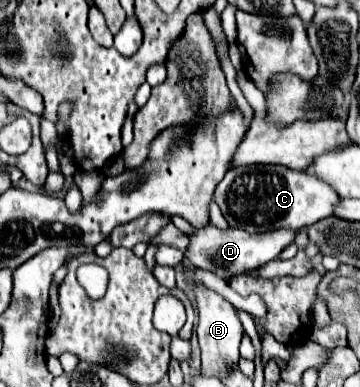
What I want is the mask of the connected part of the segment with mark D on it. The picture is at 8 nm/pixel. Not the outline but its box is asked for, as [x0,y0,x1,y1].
[184,222,298,280]

